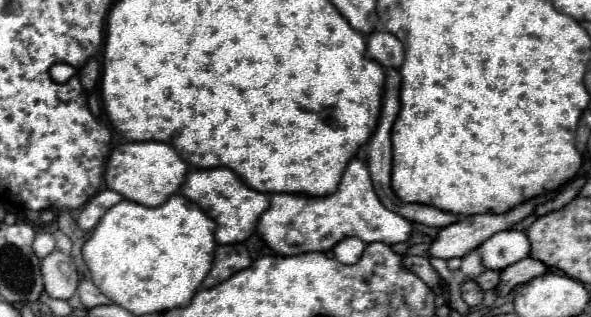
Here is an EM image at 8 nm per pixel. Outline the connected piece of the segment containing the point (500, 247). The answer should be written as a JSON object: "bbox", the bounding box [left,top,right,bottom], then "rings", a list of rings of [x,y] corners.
{"bbox":[476,230,530,270],"rings":[[[504,230],[488,238],[484,244],[480,244],[476,252],[480,254],[482,264],[488,270],[502,270],[526,258],[530,252],[530,242],[524,232]]]}

